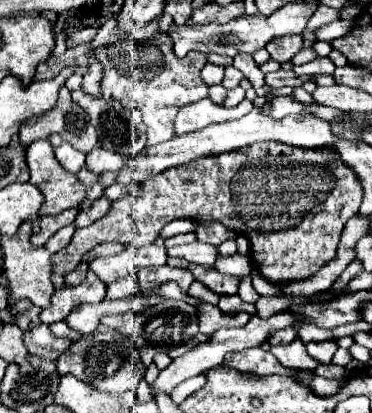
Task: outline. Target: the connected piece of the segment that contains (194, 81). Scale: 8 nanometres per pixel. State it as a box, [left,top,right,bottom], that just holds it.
[94,32,208,147]

